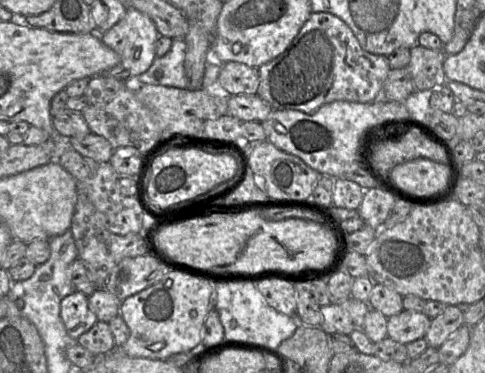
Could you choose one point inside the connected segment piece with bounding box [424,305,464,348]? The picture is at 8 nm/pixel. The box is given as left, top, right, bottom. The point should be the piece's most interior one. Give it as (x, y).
(445, 324)

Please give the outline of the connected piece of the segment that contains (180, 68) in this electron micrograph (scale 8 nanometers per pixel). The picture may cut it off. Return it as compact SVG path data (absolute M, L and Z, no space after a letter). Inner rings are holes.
M172 39L172 40L173 41L170 50L164 56L156 57L152 65L146 72L125 82L126 88L135 91L139 86L143 84L151 84L151 85L161 85L187 90L196 90L191 88L191 84L184 70L186 43L184 39Z

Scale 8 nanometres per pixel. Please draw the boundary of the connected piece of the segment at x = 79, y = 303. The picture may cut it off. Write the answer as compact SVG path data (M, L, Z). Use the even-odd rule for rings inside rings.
M75 291L63 298L60 303L61 320L72 340L77 340L98 321L95 313L89 308L88 297L82 292Z

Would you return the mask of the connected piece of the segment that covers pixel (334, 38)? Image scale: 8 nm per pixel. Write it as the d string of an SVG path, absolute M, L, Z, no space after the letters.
M312 12L289 47L258 68L260 82L257 95L273 110L296 110L304 113L313 113L334 101L371 103L383 88L390 70L388 57L363 50L352 30L340 18L330 13Z

